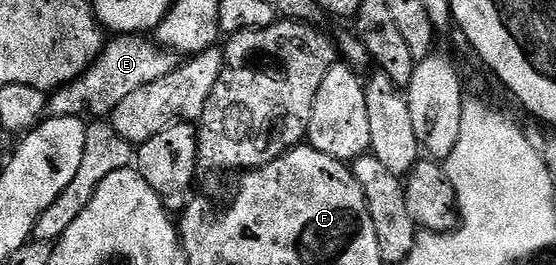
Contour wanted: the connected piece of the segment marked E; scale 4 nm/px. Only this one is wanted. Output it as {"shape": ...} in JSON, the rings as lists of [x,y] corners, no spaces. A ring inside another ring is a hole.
{"shape":[[[121,34],[113,41],[106,43],[101,49],[101,53],[97,55],[97,59],[81,73],[80,76],[74,78],[70,84],[63,84],[56,89],[48,97],[47,112],[49,116],[58,116],[59,118],[67,118],[68,116],[88,117],[88,112],[93,118],[109,118],[112,117],[114,110],[119,106],[119,102],[123,102],[123,98],[127,98],[127,94],[131,94],[131,90],[139,90],[139,86],[147,86],[151,82],[159,82],[159,78],[163,78],[167,74],[171,74],[179,66],[178,53],[172,50],[166,50],[160,44],[149,38],[142,38],[137,34]]]}

